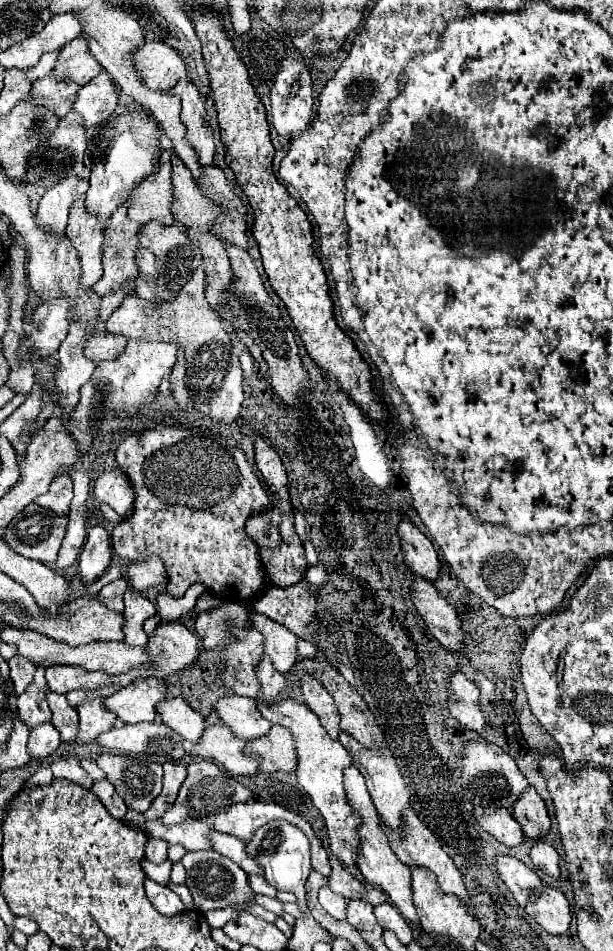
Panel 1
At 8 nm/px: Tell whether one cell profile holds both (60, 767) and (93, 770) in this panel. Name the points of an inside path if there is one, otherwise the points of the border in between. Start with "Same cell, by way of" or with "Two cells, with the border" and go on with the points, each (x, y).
Two cells, with the border (79, 757), (81, 768), (83, 768), (83, 770), (85, 770), (85, 772), (87, 772), (87, 774), (89, 774), (89, 776), (93, 778), (94, 781)

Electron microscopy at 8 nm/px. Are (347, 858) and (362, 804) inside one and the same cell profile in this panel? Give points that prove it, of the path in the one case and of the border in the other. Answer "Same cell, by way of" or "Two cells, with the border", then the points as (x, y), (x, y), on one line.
Two cells, with the border (352, 765), (344, 769), (344, 785), (349, 804), (351, 804), (353, 810), (359, 814), (362, 820), (358, 831), (361, 851), (357, 858), (357, 866)

